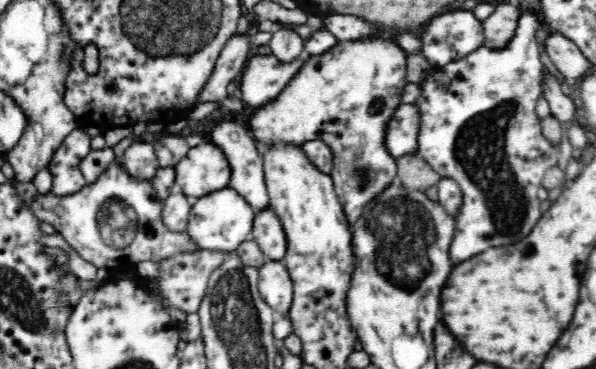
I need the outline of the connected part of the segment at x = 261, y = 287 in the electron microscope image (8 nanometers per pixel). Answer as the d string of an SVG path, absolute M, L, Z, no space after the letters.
M269 260L259 268L258 294L278 315L287 315L294 296L284 260Z

